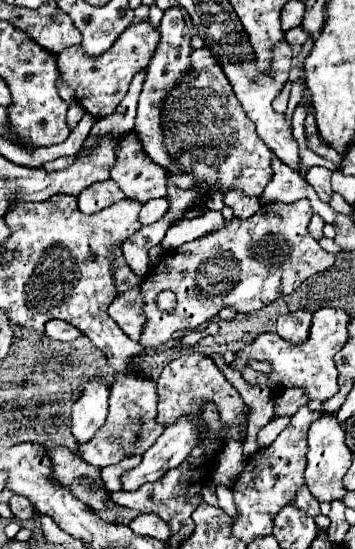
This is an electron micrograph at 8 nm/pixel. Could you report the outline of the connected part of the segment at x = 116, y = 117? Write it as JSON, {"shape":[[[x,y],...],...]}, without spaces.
{"shape":[[[140,70],[132,82],[130,82],[130,90],[124,96],[124,100],[118,104],[118,108],[110,114],[104,116],[100,120],[94,122],[90,136],[86,140],[94,140],[94,136],[104,136],[106,132],[114,134],[114,136],[126,136],[126,132],[134,130],[134,118],[136,118],[136,106],[138,106],[138,96],[142,92],[142,84],[146,78],[146,70]]]}

